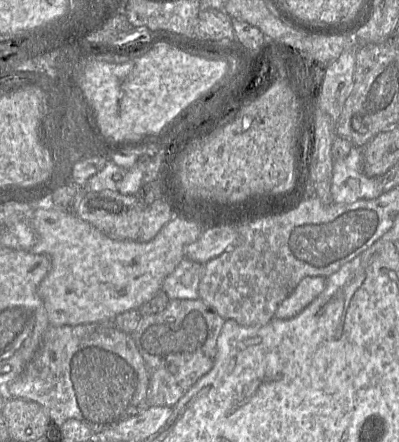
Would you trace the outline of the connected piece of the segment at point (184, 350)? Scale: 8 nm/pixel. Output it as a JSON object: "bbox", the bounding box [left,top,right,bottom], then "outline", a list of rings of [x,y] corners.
{"bbox":[131,298,225,407],"outline":[[[200,298],[172,299],[162,311],[141,317],[138,327],[131,333],[136,347],[149,372],[146,406],[174,407],[183,395],[213,367],[217,354],[217,339],[225,319],[213,311]]]}

